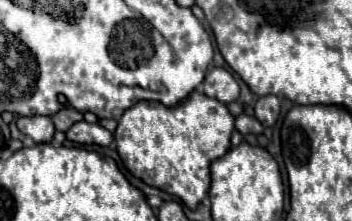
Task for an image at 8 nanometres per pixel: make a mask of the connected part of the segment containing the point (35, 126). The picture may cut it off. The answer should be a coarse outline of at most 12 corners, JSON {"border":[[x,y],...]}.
{"border":[[19,116],[17,128],[35,144],[51,142],[55,126],[49,116]]}

